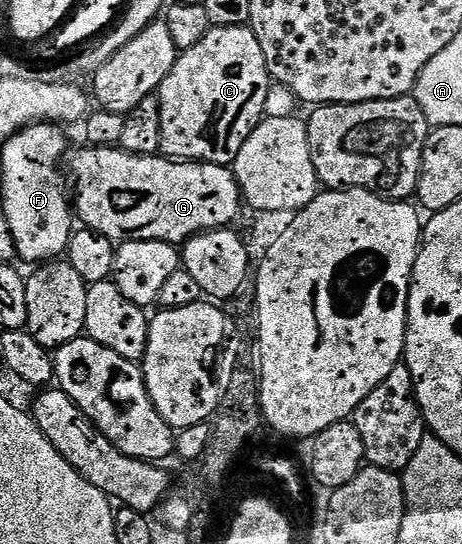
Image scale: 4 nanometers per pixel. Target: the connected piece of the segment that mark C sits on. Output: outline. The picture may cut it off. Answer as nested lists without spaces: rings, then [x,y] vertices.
[[[212,26],[200,43],[180,54],[175,68],[159,86],[157,94],[163,123],[160,135],[162,154],[168,159],[202,161],[231,167],[245,141],[249,141],[249,137],[265,118],[263,111],[272,84],[273,71],[267,62],[267,52],[263,50],[263,40],[250,26]]]

